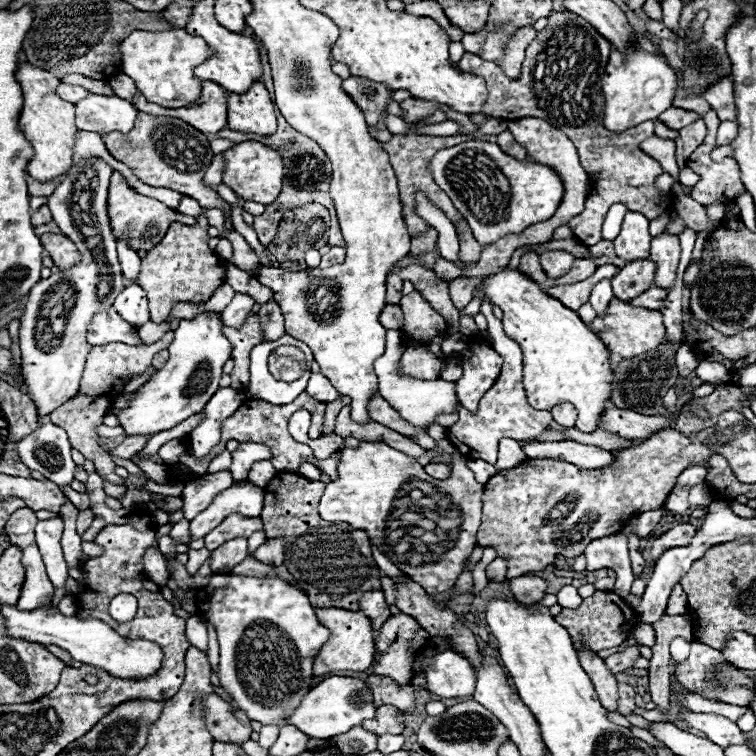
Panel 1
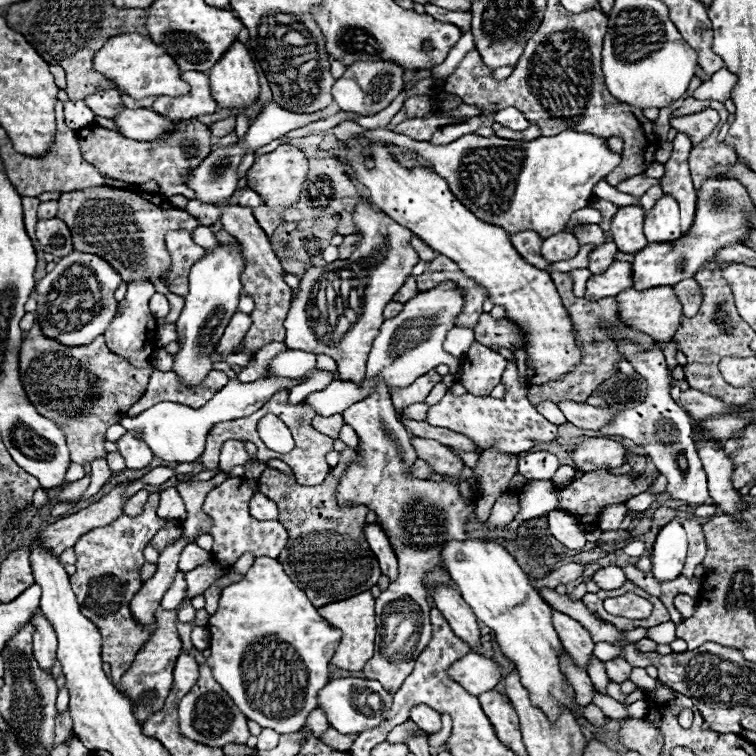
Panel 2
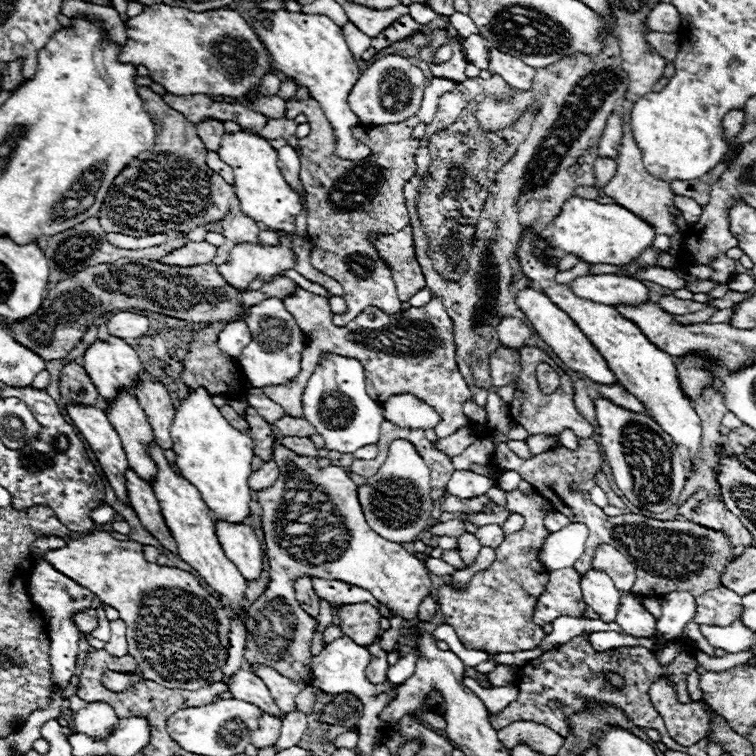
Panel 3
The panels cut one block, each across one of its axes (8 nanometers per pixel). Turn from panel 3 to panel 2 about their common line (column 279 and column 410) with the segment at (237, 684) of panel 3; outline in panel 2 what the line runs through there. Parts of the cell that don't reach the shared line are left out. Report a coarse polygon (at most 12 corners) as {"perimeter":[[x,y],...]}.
{"perimeter":[[426,704],[410,708],[414,720],[424,732],[440,730],[440,714]]}

